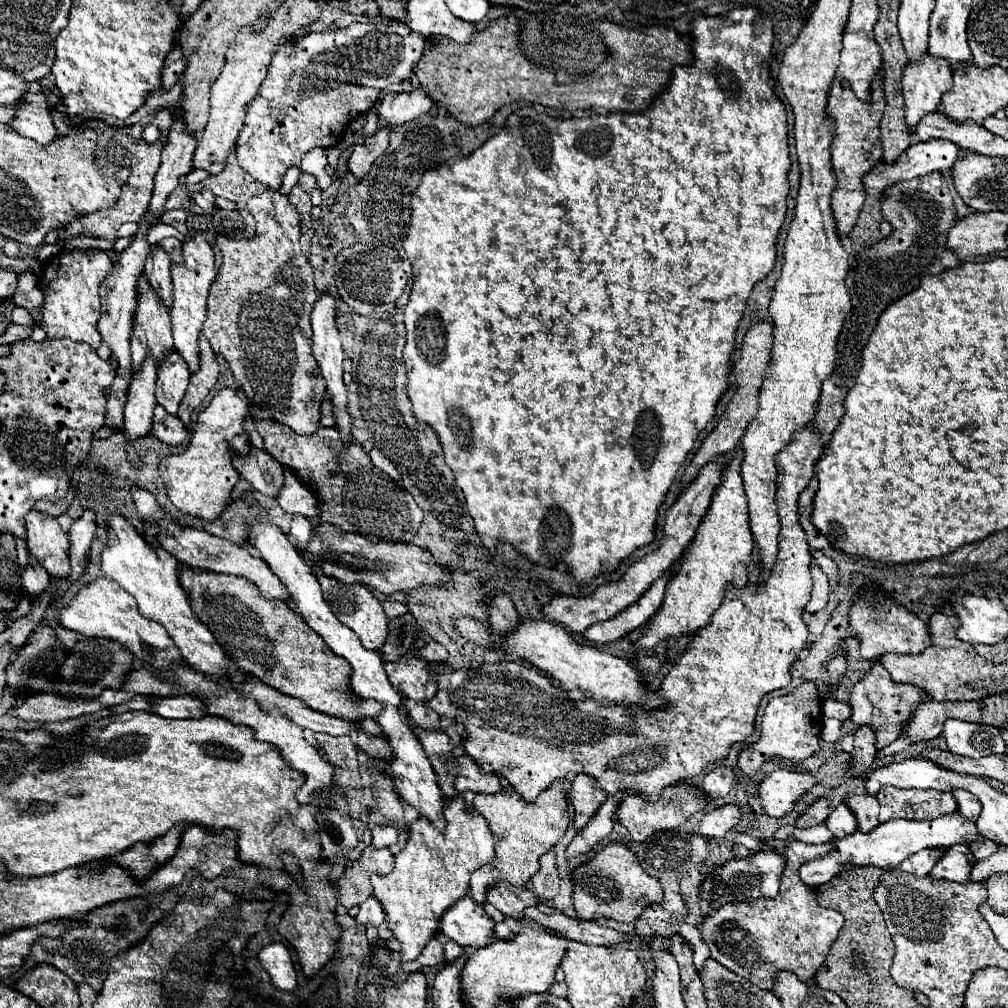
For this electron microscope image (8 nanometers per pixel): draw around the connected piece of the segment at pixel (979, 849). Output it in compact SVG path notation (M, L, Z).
M978 837L978 839L970 845L970 849L972 849L976 861L982 861L982 859L990 857L992 853L996 853L996 851L1000 849L1000 845L996 845L994 841L990 841L990 839L986 839L986 837Z

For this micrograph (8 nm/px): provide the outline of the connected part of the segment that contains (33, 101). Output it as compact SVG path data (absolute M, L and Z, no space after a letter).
M24 93L22 105L16 107L16 119L12 121L12 127L20 135L34 139L40 145L52 143L60 137L54 127L52 109L48 107L44 93Z

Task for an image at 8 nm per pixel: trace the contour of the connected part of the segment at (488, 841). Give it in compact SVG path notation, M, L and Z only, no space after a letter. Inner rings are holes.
M456 795L454 799L450 799L446 803L444 819L446 819L446 831L440 833L432 827L432 823L426 817L418 817L412 823L412 829L408 833L408 843L406 843L404 851L396 855L394 871L386 877L372 875L372 879L370 879L372 889L374 889L372 895L382 903L388 927L402 945L402 949L400 949L402 963L414 961L422 953L422 949L434 939L434 935L440 933L438 923L440 923L444 911L450 909L458 899L462 899L468 893L470 875L478 867L490 865L494 861L494 839L492 839L492 833L486 825L486 819L482 819L482 815L478 815L478 813L468 813L462 795Z

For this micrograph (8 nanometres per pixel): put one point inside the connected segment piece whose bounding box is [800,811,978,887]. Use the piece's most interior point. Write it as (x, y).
(890, 843)

